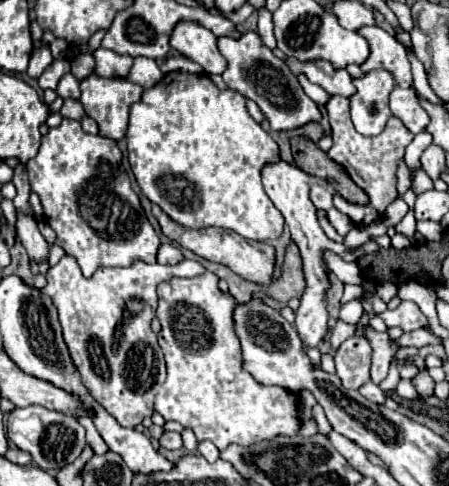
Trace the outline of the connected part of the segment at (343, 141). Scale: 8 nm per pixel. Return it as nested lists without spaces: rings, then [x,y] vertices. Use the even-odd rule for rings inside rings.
[[[332,96],[326,102],[326,110],[328,110],[328,120],[330,120],[330,128],[332,128],[332,140],[334,146],[328,150],[328,156],[338,162],[340,166],[346,168],[348,176],[368,194],[370,202],[366,206],[362,204],[352,204],[348,200],[344,200],[340,194],[334,194],[334,208],[340,210],[342,214],[350,216],[350,220],[356,226],[368,226],[374,220],[380,220],[386,206],[398,196],[396,194],[396,170],[398,170],[398,162],[404,156],[404,148],[412,142],[414,134],[410,134],[410,130],[406,130],[406,126],[402,126],[402,122],[394,116],[390,116],[386,128],[378,134],[378,136],[362,136],[354,130],[352,122],[350,122],[350,114],[348,114],[348,98],[342,96]]]

